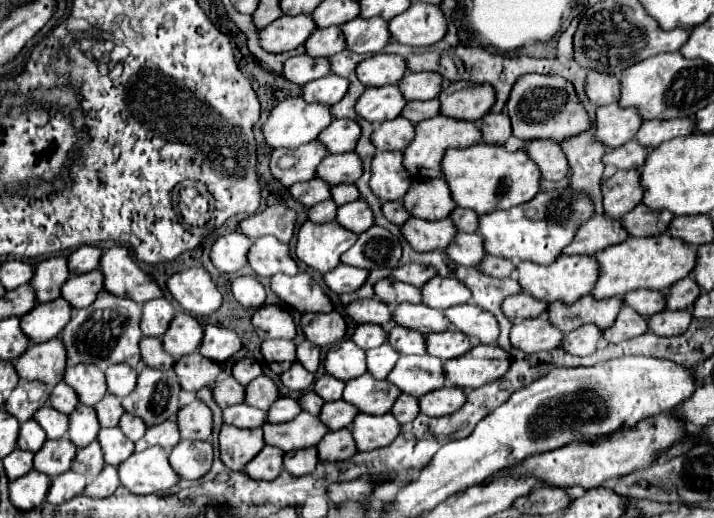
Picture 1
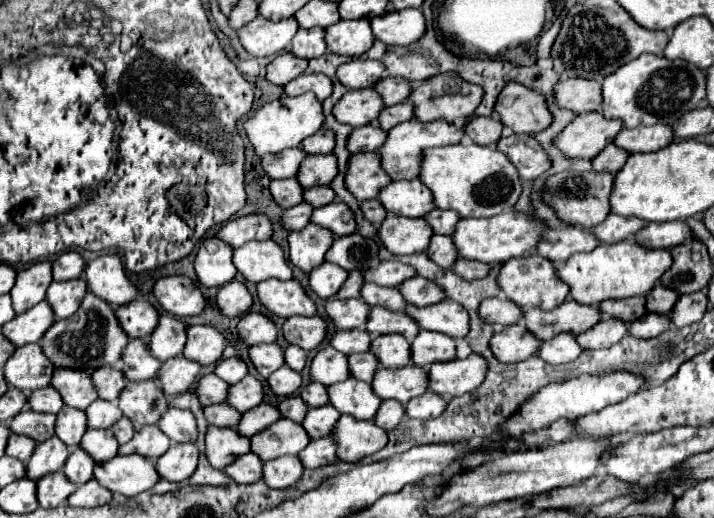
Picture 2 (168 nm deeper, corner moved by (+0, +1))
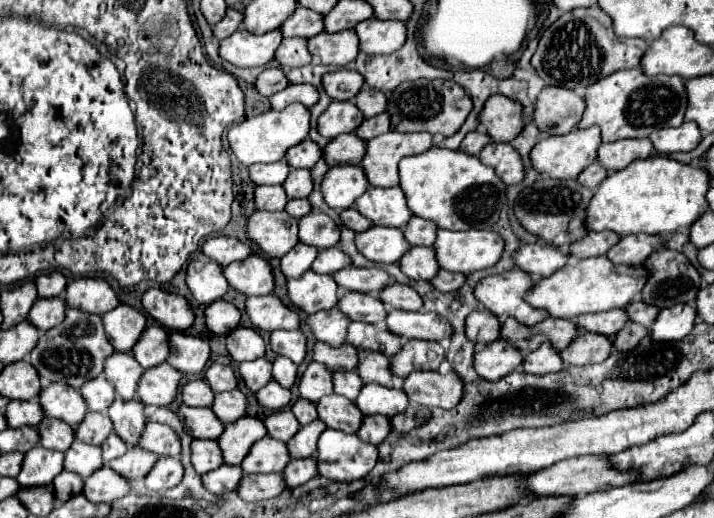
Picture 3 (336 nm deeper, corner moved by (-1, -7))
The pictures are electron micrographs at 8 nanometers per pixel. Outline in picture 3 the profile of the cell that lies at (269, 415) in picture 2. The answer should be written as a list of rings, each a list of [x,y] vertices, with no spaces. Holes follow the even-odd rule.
[[[243,416],[241,420],[227,424],[225,432],[219,438],[223,456],[225,456],[225,464],[241,464],[249,448],[265,436],[267,436],[267,428],[263,420],[259,418]]]

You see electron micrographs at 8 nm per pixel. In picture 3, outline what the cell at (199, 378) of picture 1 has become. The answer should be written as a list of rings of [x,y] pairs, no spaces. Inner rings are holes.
[[[167,362],[145,370],[137,390],[139,400],[143,404],[155,404],[155,406],[171,404],[179,392],[181,378],[183,374],[177,372],[173,366],[169,366]]]

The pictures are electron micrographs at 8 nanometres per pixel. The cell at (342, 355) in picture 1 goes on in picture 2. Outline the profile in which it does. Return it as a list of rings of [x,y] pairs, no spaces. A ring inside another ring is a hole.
[[[330,346],[322,348],[310,364],[310,380],[320,382],[324,386],[332,386],[336,382],[342,382],[348,376],[350,376],[348,358]]]

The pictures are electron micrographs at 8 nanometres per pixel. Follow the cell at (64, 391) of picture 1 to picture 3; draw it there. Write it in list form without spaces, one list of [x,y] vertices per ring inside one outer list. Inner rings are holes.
[[[13,400],[9,402],[5,416],[9,420],[9,426],[17,428],[23,424],[31,424],[31,426],[39,426],[43,420],[43,408],[39,402],[23,402],[23,400]]]

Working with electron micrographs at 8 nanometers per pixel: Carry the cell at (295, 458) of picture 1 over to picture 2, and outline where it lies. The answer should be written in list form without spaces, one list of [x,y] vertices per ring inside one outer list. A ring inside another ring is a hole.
[[[282,456],[264,464],[262,480],[268,488],[288,488],[300,480],[304,466],[298,456]]]

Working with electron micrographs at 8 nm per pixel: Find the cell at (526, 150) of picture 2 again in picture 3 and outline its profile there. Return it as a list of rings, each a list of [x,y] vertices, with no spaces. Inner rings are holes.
[[[487,144],[481,154],[479,160],[487,166],[493,166],[497,176],[501,176],[501,180],[505,180],[505,184],[519,184],[525,178],[525,164],[517,152],[517,148],[513,148],[511,144]]]

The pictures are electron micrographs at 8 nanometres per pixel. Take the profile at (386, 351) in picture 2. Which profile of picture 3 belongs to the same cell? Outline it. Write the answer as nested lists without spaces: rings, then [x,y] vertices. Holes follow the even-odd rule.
[[[359,350],[359,366],[357,372],[363,384],[377,382],[381,386],[393,386],[393,372],[391,372],[391,358],[373,352],[373,350]]]

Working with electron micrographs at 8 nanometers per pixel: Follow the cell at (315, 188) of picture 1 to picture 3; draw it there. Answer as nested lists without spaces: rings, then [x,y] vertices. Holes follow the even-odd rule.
[[[257,186],[255,206],[257,210],[285,210],[287,194],[281,186]]]

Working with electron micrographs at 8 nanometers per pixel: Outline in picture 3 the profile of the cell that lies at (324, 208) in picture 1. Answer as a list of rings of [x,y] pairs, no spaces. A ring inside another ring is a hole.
[[[257,210],[247,224],[249,240],[257,242],[261,250],[271,258],[281,258],[297,242],[297,218],[287,212],[261,212]]]

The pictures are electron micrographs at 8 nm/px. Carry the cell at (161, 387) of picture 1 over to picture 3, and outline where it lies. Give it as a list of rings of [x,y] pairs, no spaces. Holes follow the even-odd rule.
[[[117,396],[109,406],[109,418],[113,420],[117,436],[121,436],[129,446],[139,444],[137,440],[141,440],[147,424],[145,404],[141,404],[141,400],[123,400],[121,396]]]

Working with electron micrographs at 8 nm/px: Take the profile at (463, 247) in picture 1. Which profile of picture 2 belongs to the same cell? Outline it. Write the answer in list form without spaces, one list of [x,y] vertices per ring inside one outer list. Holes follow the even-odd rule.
[[[432,236],[430,246],[426,248],[426,254],[432,262],[436,262],[440,268],[450,270],[456,262],[456,246],[450,240],[450,236]]]

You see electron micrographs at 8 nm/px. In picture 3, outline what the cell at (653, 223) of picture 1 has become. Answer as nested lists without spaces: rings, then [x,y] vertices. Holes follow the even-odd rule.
[[[589,232],[583,240],[577,240],[577,244],[571,244],[571,256],[575,258],[591,258],[591,256],[603,256],[613,244],[617,244],[621,236],[615,232]]]

